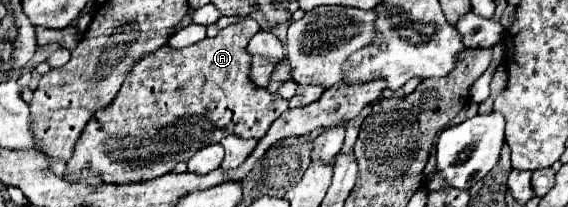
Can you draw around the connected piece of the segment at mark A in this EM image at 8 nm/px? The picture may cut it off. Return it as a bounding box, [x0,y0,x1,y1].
[68,17,288,183]

